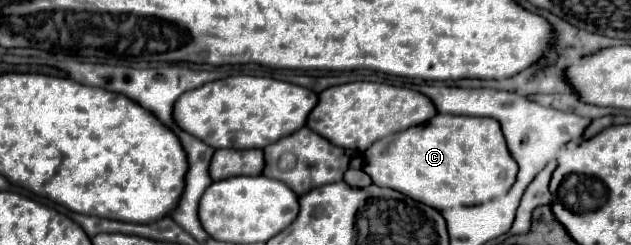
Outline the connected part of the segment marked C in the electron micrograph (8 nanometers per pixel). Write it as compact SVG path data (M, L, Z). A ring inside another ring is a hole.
M441 115L433 117L425 125L405 129L373 143L365 153L365 171L371 173L373 183L381 187L397 189L415 201L433 205L433 209L451 209L455 205L479 205L505 195L517 179L519 165L511 157L501 125L489 117L463 117L463 115Z

